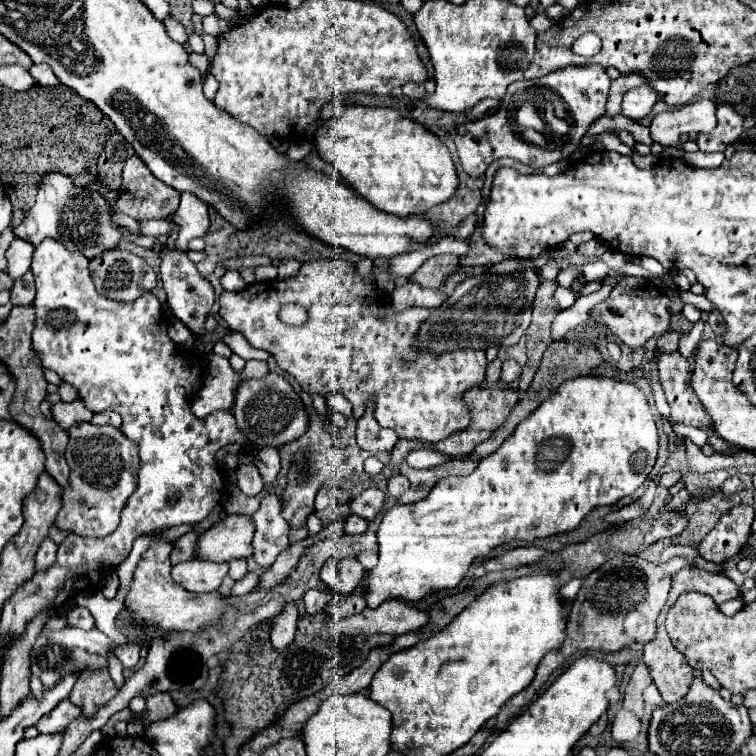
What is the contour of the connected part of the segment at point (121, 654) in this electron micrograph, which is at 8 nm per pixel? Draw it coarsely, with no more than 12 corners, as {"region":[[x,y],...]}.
{"region":[[138,647],[116,649],[116,657],[124,669],[138,663]]}

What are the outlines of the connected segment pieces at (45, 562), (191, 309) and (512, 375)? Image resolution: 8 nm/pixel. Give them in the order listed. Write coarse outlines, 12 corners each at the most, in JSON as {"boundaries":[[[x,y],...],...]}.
{"boundaries":[[[46,537],[36,553],[36,571],[56,559],[56,543]],[[158,251],[170,309],[194,333],[214,303],[186,251]],[[508,359],[502,365],[500,381],[512,383],[520,377],[522,367]]]}

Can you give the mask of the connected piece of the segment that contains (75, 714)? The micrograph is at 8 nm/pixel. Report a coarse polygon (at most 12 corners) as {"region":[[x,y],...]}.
{"region":[[60,701],[36,729],[44,735],[64,733],[82,711]]}

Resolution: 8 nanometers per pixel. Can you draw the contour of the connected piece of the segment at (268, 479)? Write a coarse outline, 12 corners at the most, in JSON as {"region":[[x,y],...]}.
{"region":[[274,447],[256,451],[254,463],[270,489],[280,473],[280,455]]}

